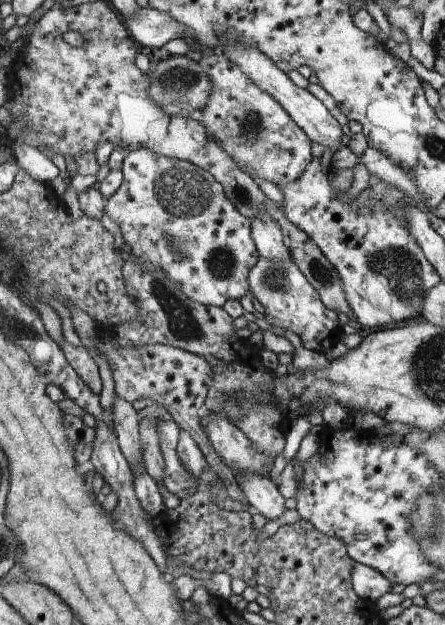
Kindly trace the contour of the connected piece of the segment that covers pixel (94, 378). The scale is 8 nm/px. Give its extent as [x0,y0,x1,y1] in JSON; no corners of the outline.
[63,339,102,394]

